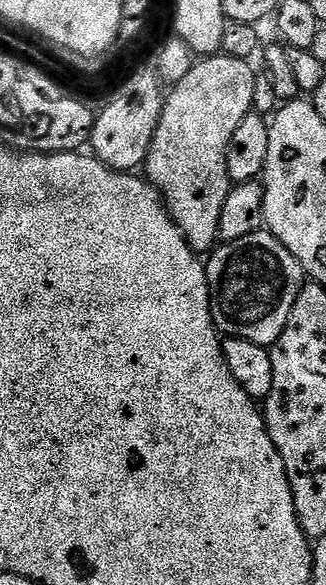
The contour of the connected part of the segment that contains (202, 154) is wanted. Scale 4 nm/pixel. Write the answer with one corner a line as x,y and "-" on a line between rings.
221,52
195,61
192,72
184,76
166,94
166,103
162,105
160,124
152,140
152,148
146,157
145,177
156,186
165,201
170,218
180,228
194,251
210,252
219,245
218,229
220,212
224,212
224,200
228,200
232,183
228,176
228,144
232,144
232,135
240,128
240,120
252,113
253,88
256,70
244,60
236,60

